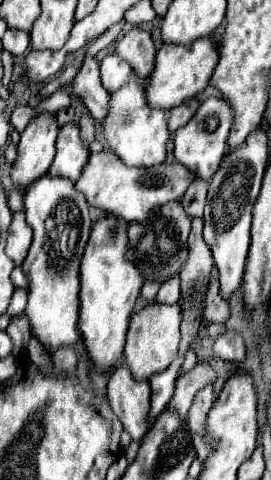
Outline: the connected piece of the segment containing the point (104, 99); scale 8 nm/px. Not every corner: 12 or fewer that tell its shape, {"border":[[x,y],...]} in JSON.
{"border":[[85,59],[73,93],[103,125],[111,93],[101,83],[97,59]]}

